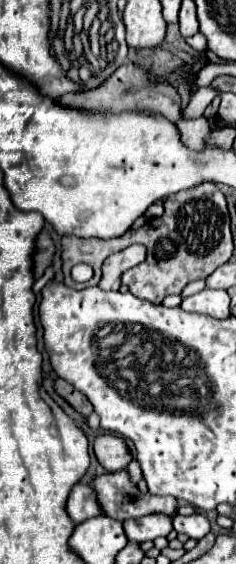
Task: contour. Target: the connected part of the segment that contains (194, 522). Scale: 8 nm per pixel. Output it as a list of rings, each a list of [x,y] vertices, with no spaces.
[[[194,513],[190,517],[174,515],[174,531],[186,533],[190,539],[200,541],[206,533],[210,533],[210,523],[202,513]]]

